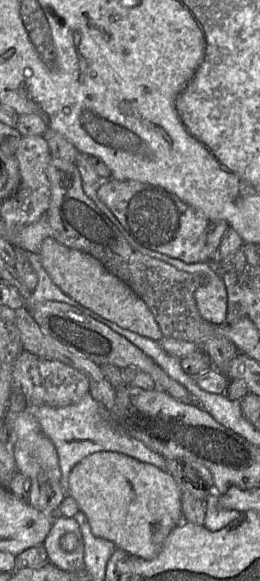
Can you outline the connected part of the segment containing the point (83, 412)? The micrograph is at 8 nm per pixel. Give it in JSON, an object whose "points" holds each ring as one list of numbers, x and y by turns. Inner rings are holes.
{"points":[[90,393,79,402,69,406,59,408,46,405,29,406,26,410,38,421,41,431,51,440,56,449,61,472,60,483,65,496,69,491,68,479,71,470,77,463,93,453,116,452,160,469,166,468,164,457,114,426,107,412,91,397]]}

